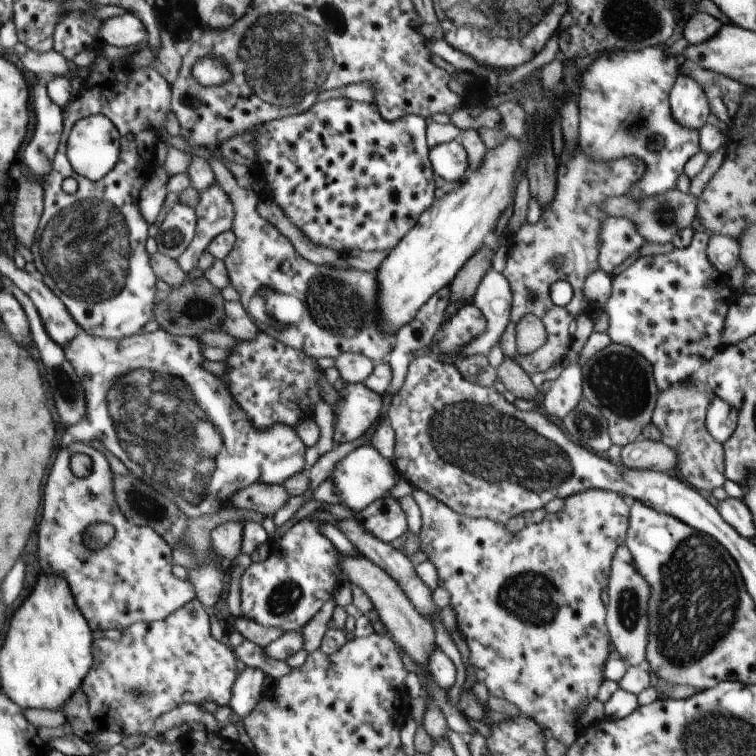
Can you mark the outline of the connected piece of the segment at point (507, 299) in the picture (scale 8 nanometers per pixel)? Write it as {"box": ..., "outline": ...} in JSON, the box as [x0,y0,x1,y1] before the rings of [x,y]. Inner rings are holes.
{"box":[438,267,512,365],"outline":[[[490,267],[473,294],[473,303],[485,316],[486,328],[479,337],[461,347],[454,355],[441,355],[438,360],[456,365],[464,357],[486,353],[499,344],[510,320],[512,299],[511,284],[502,273]]]}

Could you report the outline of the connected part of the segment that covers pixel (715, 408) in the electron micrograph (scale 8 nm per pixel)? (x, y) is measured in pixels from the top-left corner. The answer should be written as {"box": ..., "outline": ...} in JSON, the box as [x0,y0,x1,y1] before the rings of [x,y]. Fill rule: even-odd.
{"box":[705,396,738,443],"outline":[[[716,396],[708,405],[705,423],[708,432],[723,443],[736,430],[738,417],[736,408]]]}

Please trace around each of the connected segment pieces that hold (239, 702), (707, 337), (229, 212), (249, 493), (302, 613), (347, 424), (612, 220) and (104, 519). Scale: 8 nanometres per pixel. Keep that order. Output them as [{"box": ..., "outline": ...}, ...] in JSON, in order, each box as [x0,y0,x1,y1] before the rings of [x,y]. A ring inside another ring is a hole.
[{"box":[229,667,266,718],"outline":[[[246,667],[238,679],[235,680],[232,700],[229,706],[231,710],[243,718],[261,702],[260,692],[262,682],[266,678],[266,673],[256,667]]]},{"box":[604,231,738,392],"outline":[[[707,231],[695,232],[687,248],[675,248],[666,255],[641,256],[624,272],[612,278],[612,294],[604,309],[610,324],[606,333],[612,343],[633,348],[653,366],[653,379],[660,392],[688,380],[721,349],[720,337],[723,335],[725,318],[730,305],[738,298],[728,283],[729,275],[721,273],[708,260],[710,237]]]},{"box":[177,182,234,273],"outline":[[[217,182],[200,194],[195,212],[200,212],[200,232],[195,232],[196,240],[177,260],[185,273],[198,267],[198,258],[210,246],[212,239],[234,226],[234,202],[230,194]]]},{"box":[228,483,291,516],"outline":[[[254,483],[245,489],[239,490],[229,501],[228,506],[257,510],[265,516],[272,516],[278,512],[291,494],[288,494],[284,485],[267,485]]]},{"box":[240,508,342,631],"outline":[[[321,508],[316,510],[311,516],[304,517],[296,522],[277,543],[273,552],[263,562],[253,563],[248,566],[240,578],[241,586],[241,616],[262,626],[274,626],[274,628],[283,628],[286,631],[294,631],[303,628],[320,608],[333,598],[336,589],[336,580],[342,570],[339,565],[341,554],[338,552],[332,542],[320,531],[320,525],[327,522],[330,512]]]},{"box":[333,383,383,448],"outline":[[[346,383],[333,408],[334,448],[358,440],[379,419],[383,398],[364,383]]]},{"box":[599,216,644,274],"outline":[[[609,216],[601,226],[599,268],[610,274],[644,244],[636,225],[624,217]]]},{"box":[38,441,196,630],"outline":[[[74,441],[56,454],[56,464],[48,474],[48,488],[44,488],[44,512],[38,528],[38,554],[40,554],[41,572],[62,575],[75,595],[80,612],[88,621],[92,630],[122,630],[134,622],[151,623],[164,620],[187,602],[196,599],[195,585],[188,578],[176,578],[170,572],[172,566],[172,546],[158,532],[147,526],[140,526],[124,516],[123,510],[114,498],[114,473],[108,460],[94,443]],[[74,453],[86,453],[93,460],[90,476],[78,478],[72,474],[70,459]],[[96,523],[108,523],[115,528],[115,535],[106,546],[91,549],[83,540],[84,532]]]}]

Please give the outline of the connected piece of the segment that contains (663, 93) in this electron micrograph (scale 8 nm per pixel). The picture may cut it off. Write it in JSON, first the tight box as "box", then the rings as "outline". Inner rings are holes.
{"box":[578,47,700,199],"outline":[[[646,47],[641,51],[616,50],[598,56],[581,74],[579,90],[579,131],[578,142],[583,153],[593,161],[611,161],[624,157],[638,157],[644,161],[646,170],[643,177],[634,184],[628,195],[639,199],[672,190],[676,179],[683,173],[684,164],[700,151],[699,132],[686,128],[673,119],[669,103],[669,92],[679,76],[676,59],[669,56],[666,48]],[[661,134],[666,144],[659,152],[648,150],[648,138]]]}

